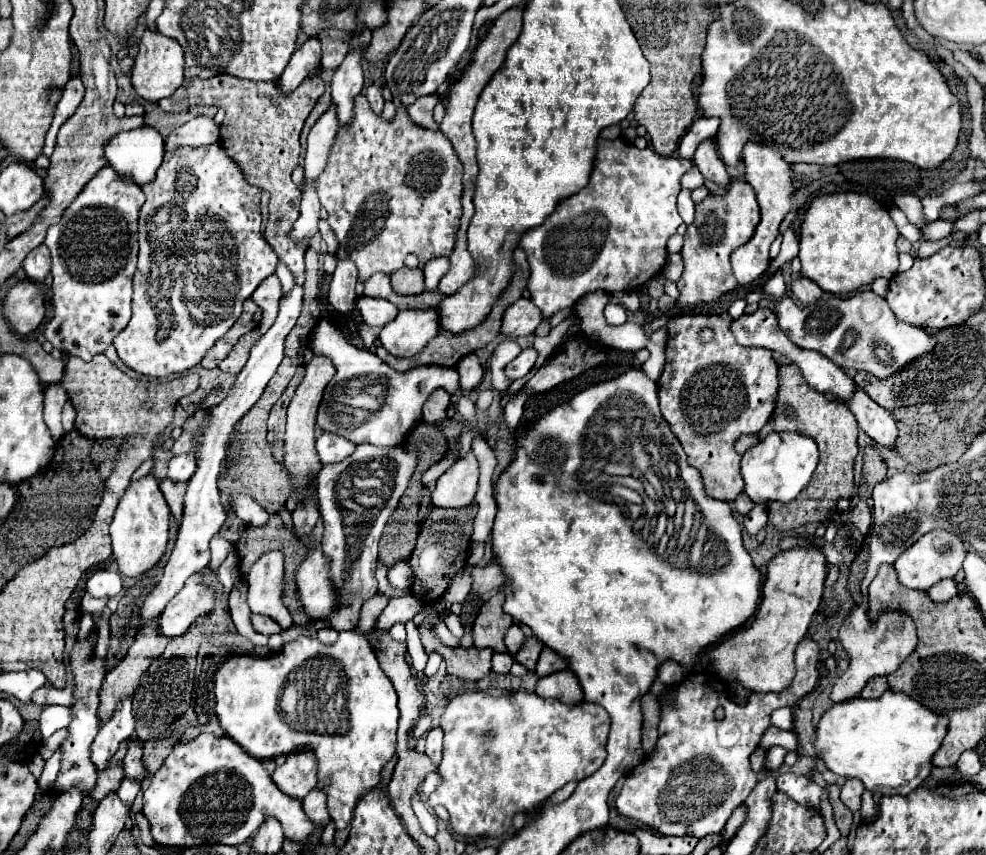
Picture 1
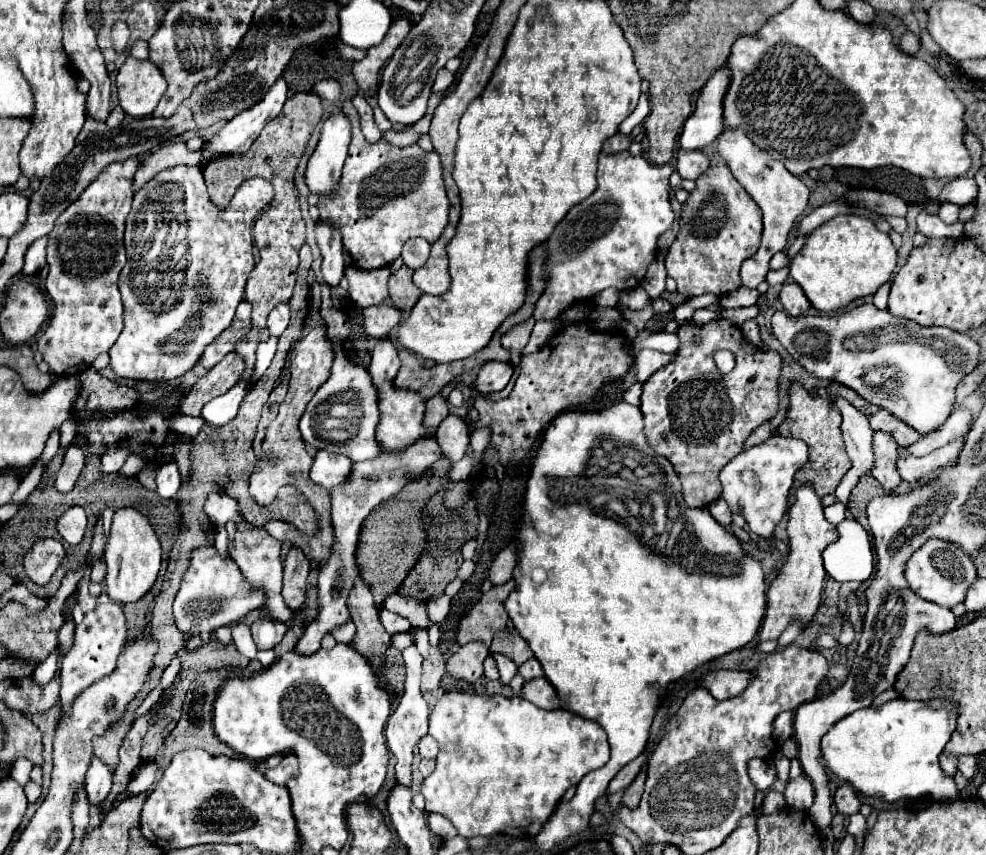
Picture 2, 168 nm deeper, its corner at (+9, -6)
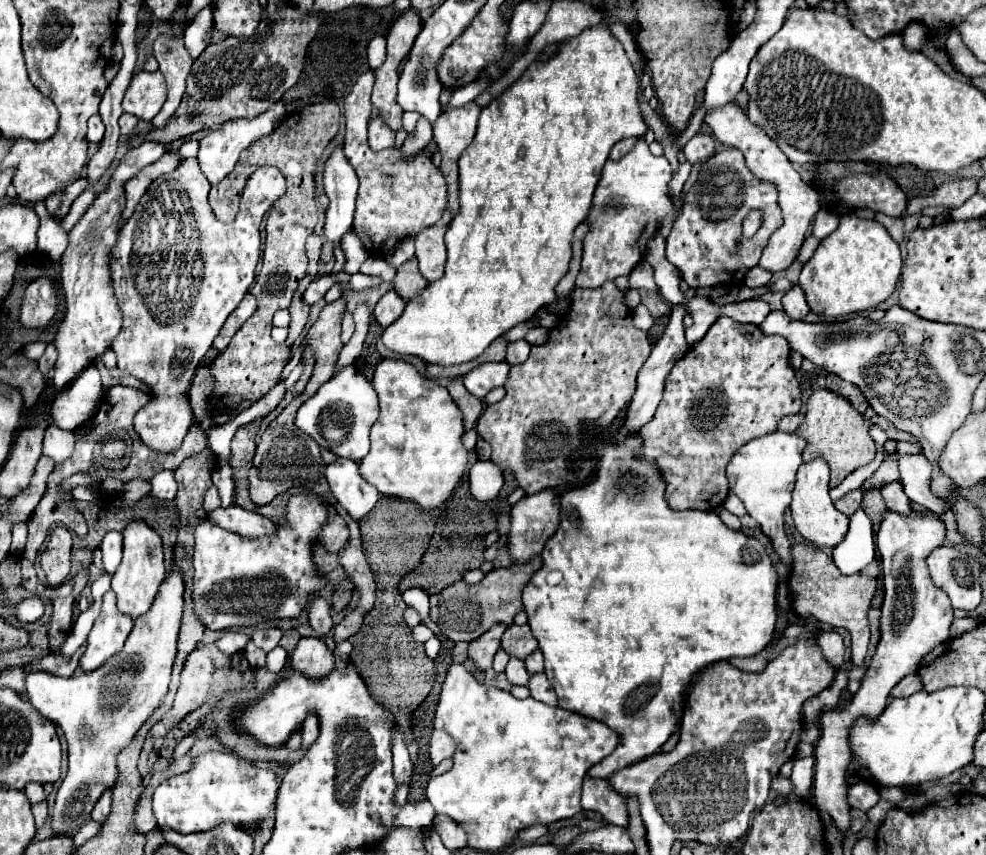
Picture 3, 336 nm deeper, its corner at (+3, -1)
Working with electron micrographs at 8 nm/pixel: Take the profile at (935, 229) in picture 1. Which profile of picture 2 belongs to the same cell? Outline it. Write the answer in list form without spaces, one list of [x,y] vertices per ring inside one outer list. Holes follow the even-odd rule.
[[[942,202],[938,214],[940,214],[940,218],[942,218],[944,222],[954,224],[954,222],[958,222],[958,218],[956,218],[958,210],[960,210],[960,206],[956,206],[956,204],[952,204],[952,202]]]

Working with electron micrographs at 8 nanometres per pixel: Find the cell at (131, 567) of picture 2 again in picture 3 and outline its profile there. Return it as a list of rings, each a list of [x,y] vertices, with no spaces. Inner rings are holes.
[[[130,521],[122,531],[124,537],[124,555],[116,573],[112,575],[112,591],[116,593],[118,609],[130,617],[146,613],[158,593],[160,583],[166,577],[164,571],[164,549],[160,535],[146,521]]]

